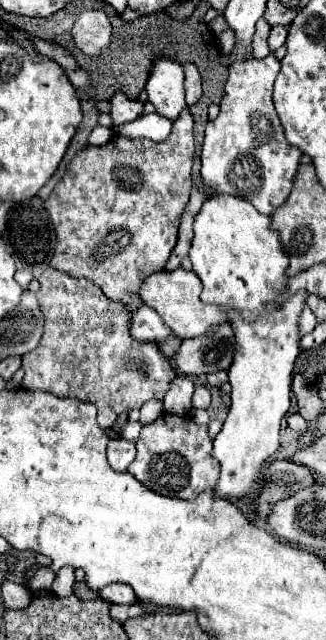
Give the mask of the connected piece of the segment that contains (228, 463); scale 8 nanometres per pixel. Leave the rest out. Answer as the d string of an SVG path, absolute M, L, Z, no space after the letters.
M211 195L201 211L195 217L195 237L193 247L189 251L193 271L203 281L203 303L219 305L227 311L229 323L235 331L237 355L233 355L233 365L229 367L229 383L231 383L231 407L229 415L223 423L223 429L217 433L213 441L213 457L221 463L221 477L215 487L217 497L243 497L255 495L261 485L259 477L267 459L279 449L279 423L283 415L289 411L289 395L291 395L291 379L293 379L293 363L299 355L299 315L305 307L307 295L295 293L279 305L281 293L287 289L289 277L289 257L279 241L279 231L271 229L271 219L261 215L249 201L231 195Z

